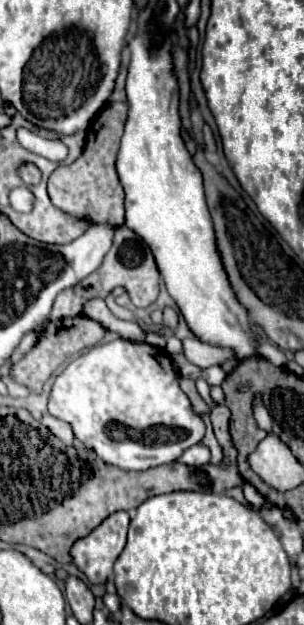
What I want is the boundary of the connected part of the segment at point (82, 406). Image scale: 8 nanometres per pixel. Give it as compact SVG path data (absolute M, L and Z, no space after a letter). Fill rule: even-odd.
M114 339L92 347L56 377L48 399L48 413L60 421L66 421L72 427L74 437L90 447L106 465L114 465L124 471L144 471L178 461L178 457L188 447L200 443L206 433L202 417L192 409L192 403L180 389L178 381L180 377L164 349L148 343Z

